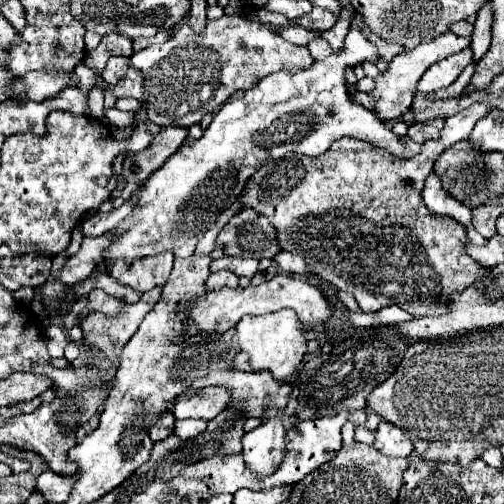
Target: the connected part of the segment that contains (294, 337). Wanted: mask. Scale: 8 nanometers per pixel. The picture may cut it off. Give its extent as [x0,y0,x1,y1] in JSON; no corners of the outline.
[234,309,308,381]

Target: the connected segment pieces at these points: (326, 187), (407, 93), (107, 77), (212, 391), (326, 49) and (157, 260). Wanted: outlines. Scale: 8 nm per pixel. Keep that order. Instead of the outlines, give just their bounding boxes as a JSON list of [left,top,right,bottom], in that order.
[[240,103,494,317],[368,33,470,123],[102,57,130,85],[174,387,230,421],[308,36,332,60],[108,251,172,293]]

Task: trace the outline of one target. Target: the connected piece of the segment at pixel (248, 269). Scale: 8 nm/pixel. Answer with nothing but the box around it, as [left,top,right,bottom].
[210,257,258,279]

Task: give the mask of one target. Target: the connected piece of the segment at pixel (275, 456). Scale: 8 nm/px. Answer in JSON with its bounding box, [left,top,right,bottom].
[242,419,284,475]

